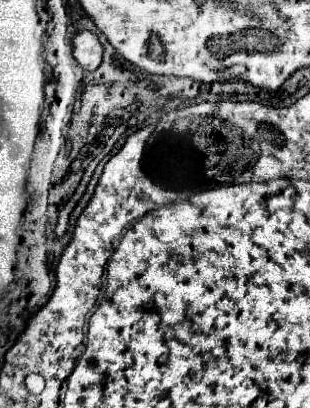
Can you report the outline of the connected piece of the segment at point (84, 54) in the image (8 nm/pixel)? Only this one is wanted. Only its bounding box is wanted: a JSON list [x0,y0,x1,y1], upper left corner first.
[73,31,103,71]

